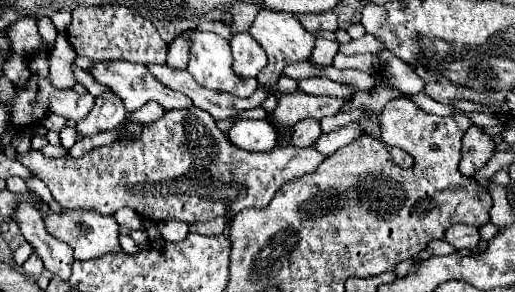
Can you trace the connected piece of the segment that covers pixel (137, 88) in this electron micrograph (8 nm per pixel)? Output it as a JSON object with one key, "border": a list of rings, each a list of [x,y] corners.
{"border":[[[97,61],[97,63],[93,63],[89,73],[95,77],[95,81],[99,81],[101,85],[105,85],[113,93],[117,93],[123,99],[127,111],[135,111],[135,109],[143,107],[149,101],[157,101],[167,111],[171,111],[171,109],[187,109],[187,107],[193,105],[189,101],[189,97],[185,97],[183,93],[167,89],[165,85],[155,81],[155,77],[145,69],[145,65],[133,65],[129,61],[111,61],[111,65],[101,65],[101,61]]]}

